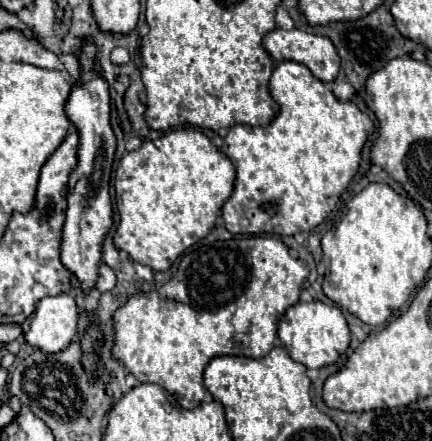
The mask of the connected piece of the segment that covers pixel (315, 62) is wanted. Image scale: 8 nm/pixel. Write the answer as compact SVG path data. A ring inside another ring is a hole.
M274 29L262 39L262 45L274 61L304 63L312 71L312 75L324 83L334 81L340 71L340 57L328 37L300 29Z

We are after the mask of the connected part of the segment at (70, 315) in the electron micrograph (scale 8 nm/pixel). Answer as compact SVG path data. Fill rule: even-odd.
M70 295L44 297L28 321L22 323L24 339L46 353L58 353L76 339L76 323L78 309Z

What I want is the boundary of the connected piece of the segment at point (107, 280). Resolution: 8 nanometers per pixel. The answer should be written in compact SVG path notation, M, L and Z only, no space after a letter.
M100 265L100 277L98 277L98 283L96 283L96 289L100 291L100 293L106 293L106 291L110 291L110 289L114 289L114 285L116 285L116 275L114 275L114 271L108 267L108 265Z

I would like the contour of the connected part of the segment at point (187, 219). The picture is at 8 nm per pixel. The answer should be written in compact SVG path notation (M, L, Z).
M176 129L156 141L144 141L140 149L126 153L116 169L114 189L120 213L120 225L114 235L116 247L124 249L134 261L148 265L154 271L168 271L188 247L202 241L212 231L222 205L232 195L234 179L234 163L220 149L216 149L200 129Z

